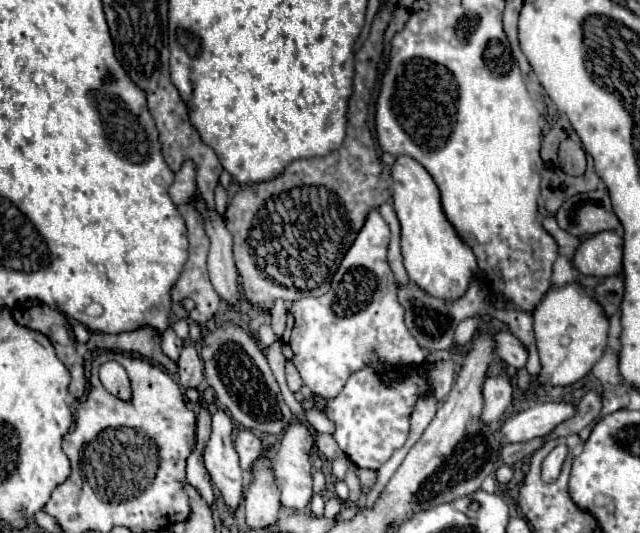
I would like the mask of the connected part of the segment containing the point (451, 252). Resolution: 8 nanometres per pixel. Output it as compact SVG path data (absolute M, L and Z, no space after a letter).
M410 156L396 158L396 164L392 166L392 180L394 210L402 226L402 258L410 280L426 294L444 302L462 298L476 270L476 256L448 222L440 202L438 186L426 168Z

